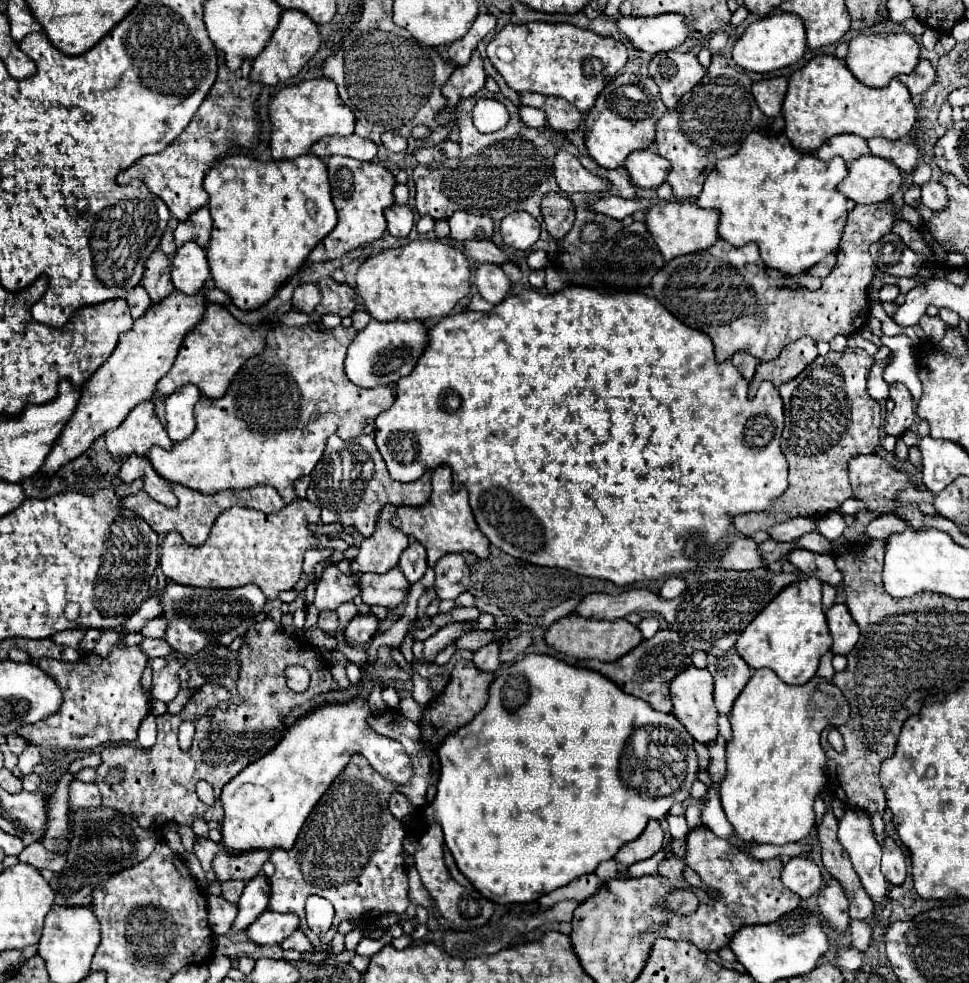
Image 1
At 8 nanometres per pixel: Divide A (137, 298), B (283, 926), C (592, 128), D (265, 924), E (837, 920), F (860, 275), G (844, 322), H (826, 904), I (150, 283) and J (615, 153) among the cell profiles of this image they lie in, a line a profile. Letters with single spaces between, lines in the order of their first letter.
A
B D
C J
E H
F G
I

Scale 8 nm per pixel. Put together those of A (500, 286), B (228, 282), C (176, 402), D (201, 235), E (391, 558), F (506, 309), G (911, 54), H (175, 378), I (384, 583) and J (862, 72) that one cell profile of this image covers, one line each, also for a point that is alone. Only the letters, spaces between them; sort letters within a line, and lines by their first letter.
A
B
C
D
E
F
G J
H
I

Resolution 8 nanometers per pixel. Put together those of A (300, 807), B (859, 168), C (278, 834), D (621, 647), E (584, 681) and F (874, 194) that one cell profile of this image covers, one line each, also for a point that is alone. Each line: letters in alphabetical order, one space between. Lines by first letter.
A C
B F
D
E

